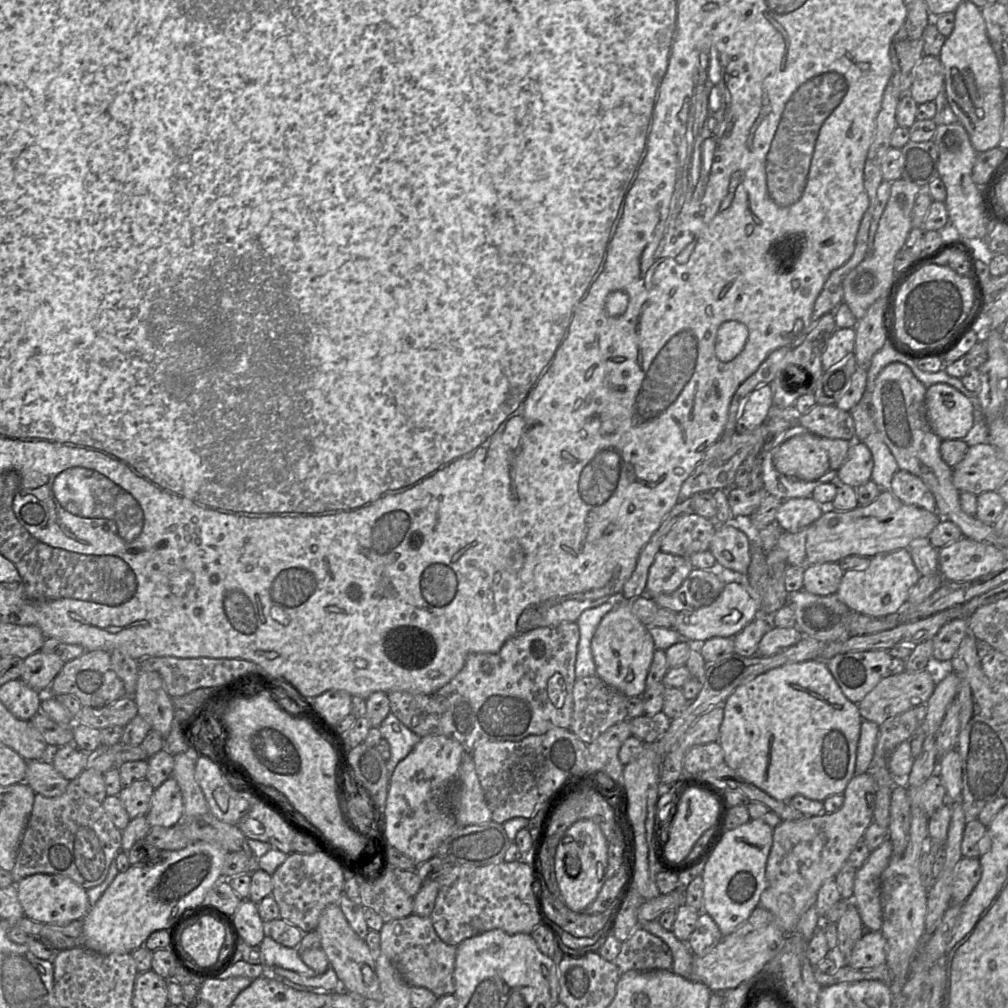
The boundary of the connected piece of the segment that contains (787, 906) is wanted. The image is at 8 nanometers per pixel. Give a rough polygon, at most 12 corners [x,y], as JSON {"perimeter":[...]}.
{"perimeter":[[854,775],[836,812],[773,828],[759,906],[785,934],[873,822]]}

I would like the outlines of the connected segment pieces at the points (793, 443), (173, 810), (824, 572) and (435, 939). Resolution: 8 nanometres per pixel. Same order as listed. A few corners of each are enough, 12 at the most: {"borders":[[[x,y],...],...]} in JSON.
{"borders":[[[804,432],[772,448],[774,468],[800,481],[830,470],[819,438]],[[169,777],[154,790],[145,816],[151,828],[183,816],[181,789]],[[838,562],[807,567],[802,590],[835,594],[843,577]],[[430,917],[385,922],[380,949],[410,986],[454,994],[456,947]]]}

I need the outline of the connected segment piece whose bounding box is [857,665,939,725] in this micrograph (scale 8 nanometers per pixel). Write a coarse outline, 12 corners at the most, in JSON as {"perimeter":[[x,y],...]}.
{"perimeter":[[939,674],[887,675],[858,708],[881,725],[926,704]]}

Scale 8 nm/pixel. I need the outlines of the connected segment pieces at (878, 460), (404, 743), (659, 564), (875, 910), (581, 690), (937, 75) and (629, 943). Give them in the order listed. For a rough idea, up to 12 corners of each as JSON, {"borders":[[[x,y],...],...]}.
{"borders":[[[880,434],[862,442],[873,458],[871,480],[890,491],[899,470],[896,459]],[[392,712],[379,729],[390,745],[390,783],[397,764],[421,737]],[[659,551],[645,595],[674,592],[693,568],[688,558]],[[887,838],[856,870],[852,902],[864,926],[882,929],[880,877]],[[576,678],[569,730],[585,744],[628,719],[627,698]],[[923,55],[909,94],[916,103],[935,101],[945,90],[939,57]],[[639,926],[622,943],[613,963],[631,970],[672,970],[661,938]]]}

